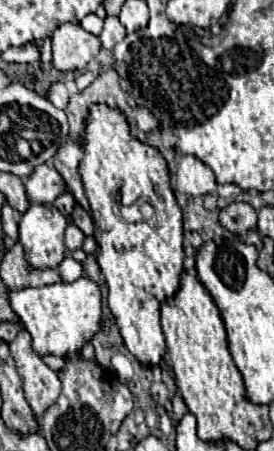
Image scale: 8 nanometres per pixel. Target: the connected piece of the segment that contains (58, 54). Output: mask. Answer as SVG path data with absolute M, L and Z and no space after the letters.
M63 23L51 37L53 65L59 71L83 71L101 49L99 37L85 31L81 25Z

